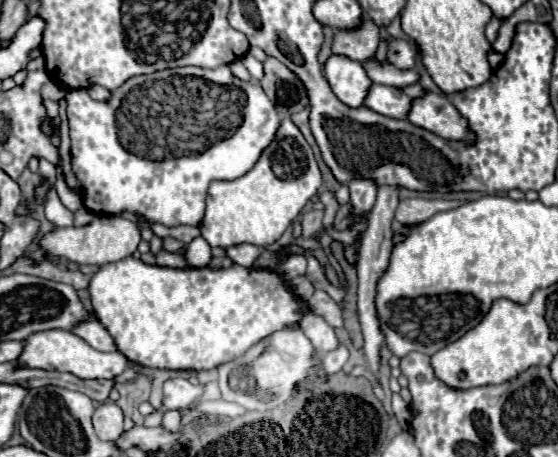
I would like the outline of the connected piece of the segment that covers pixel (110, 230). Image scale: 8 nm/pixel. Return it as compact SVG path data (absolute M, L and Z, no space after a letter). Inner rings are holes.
M96 215L94 221L86 227L56 227L40 239L38 247L46 253L48 259L64 257L66 261L76 261L80 265L106 265L130 257L139 243L140 229L132 221L114 215Z

